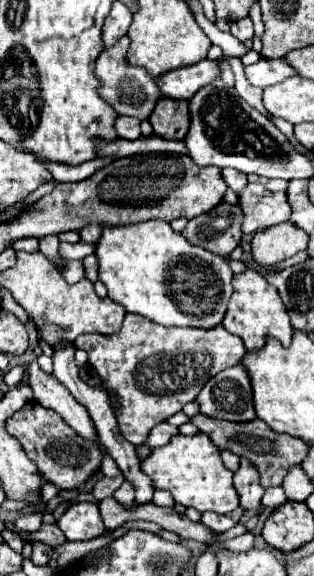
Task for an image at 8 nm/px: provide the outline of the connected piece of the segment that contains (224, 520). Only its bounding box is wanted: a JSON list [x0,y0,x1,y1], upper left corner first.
[201,513,237,533]

